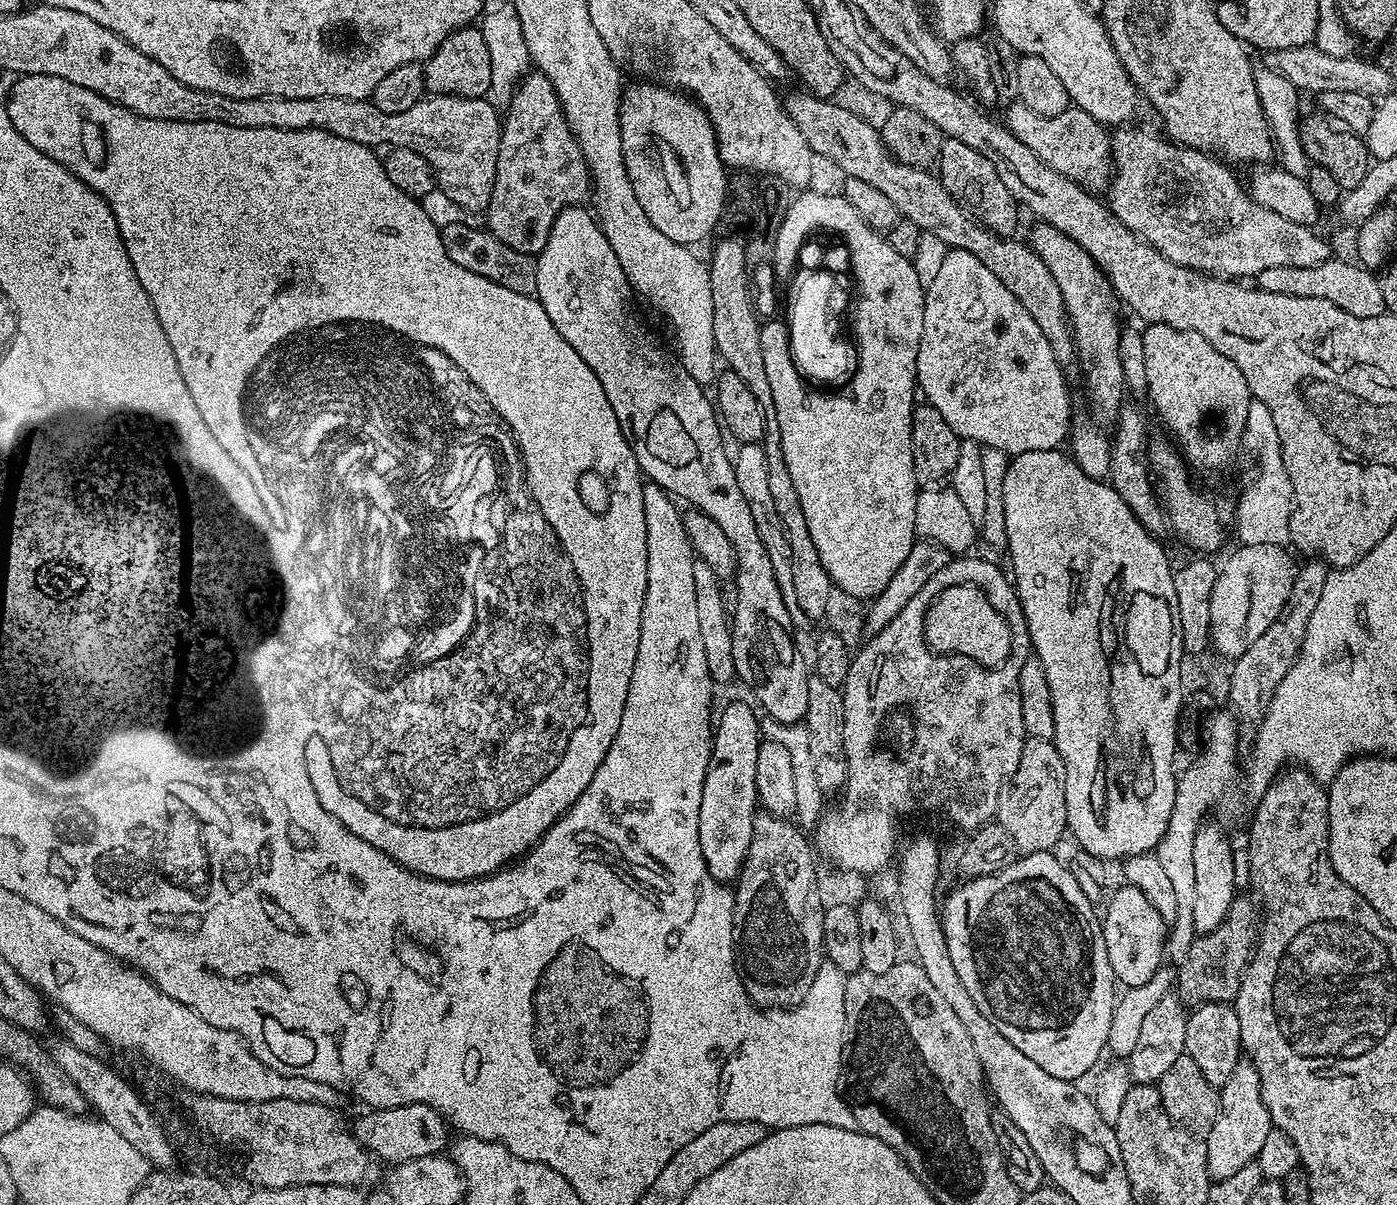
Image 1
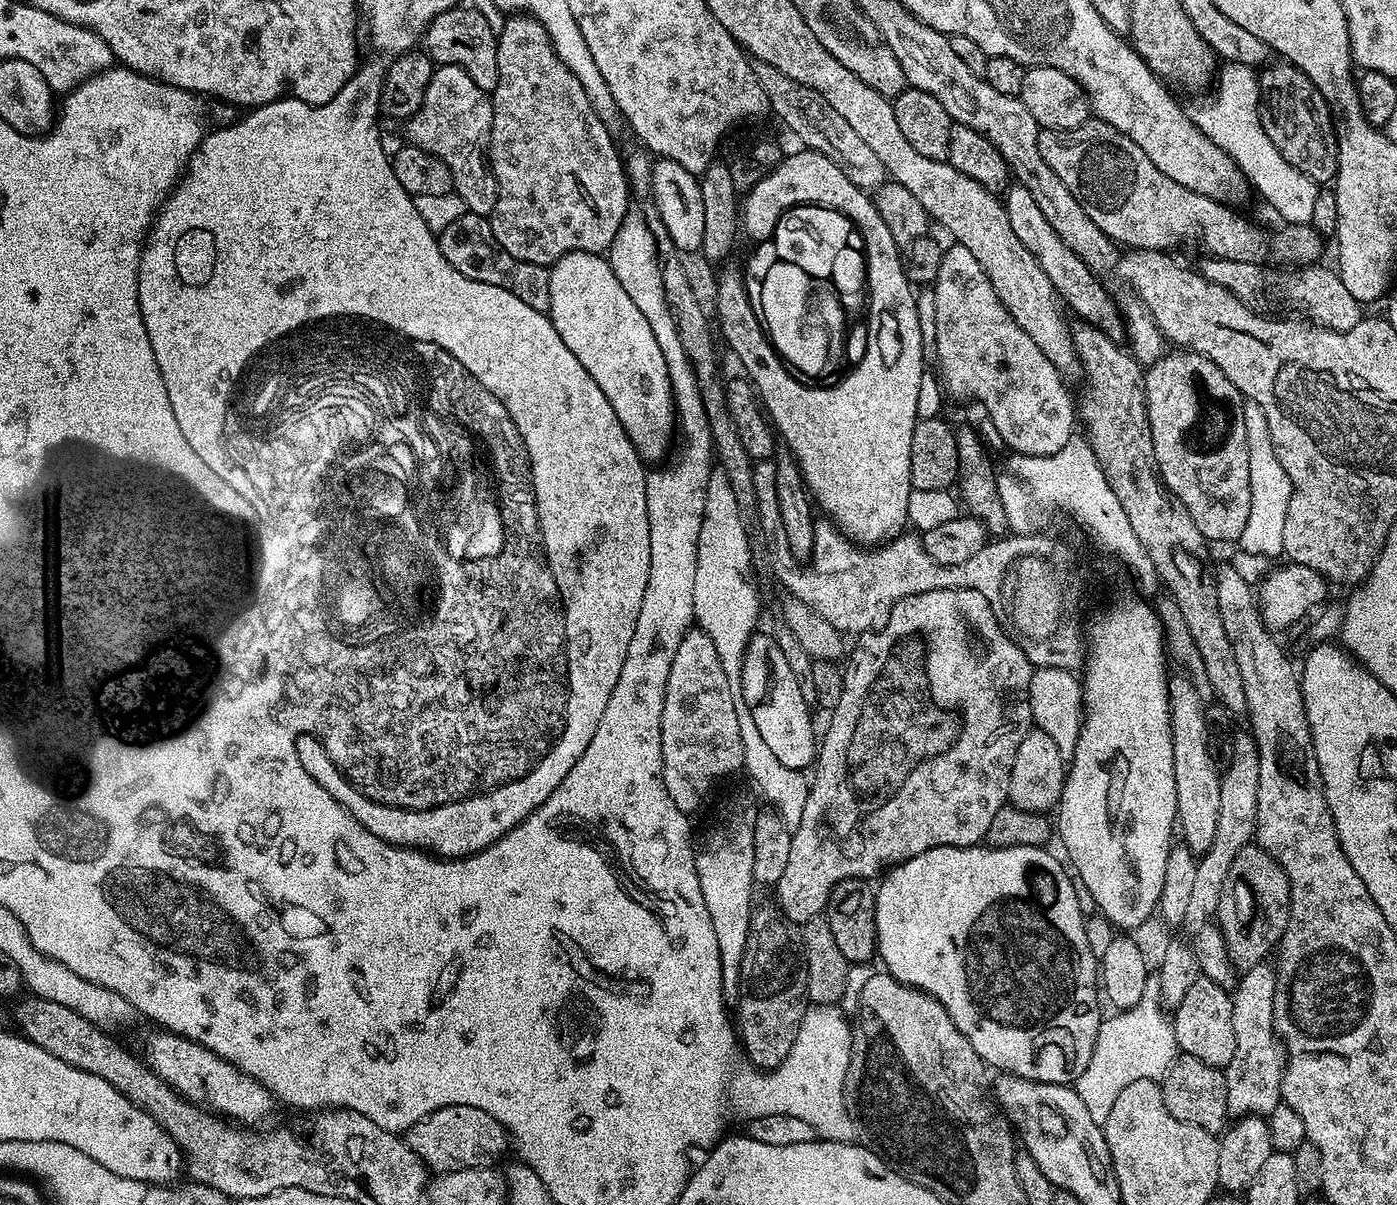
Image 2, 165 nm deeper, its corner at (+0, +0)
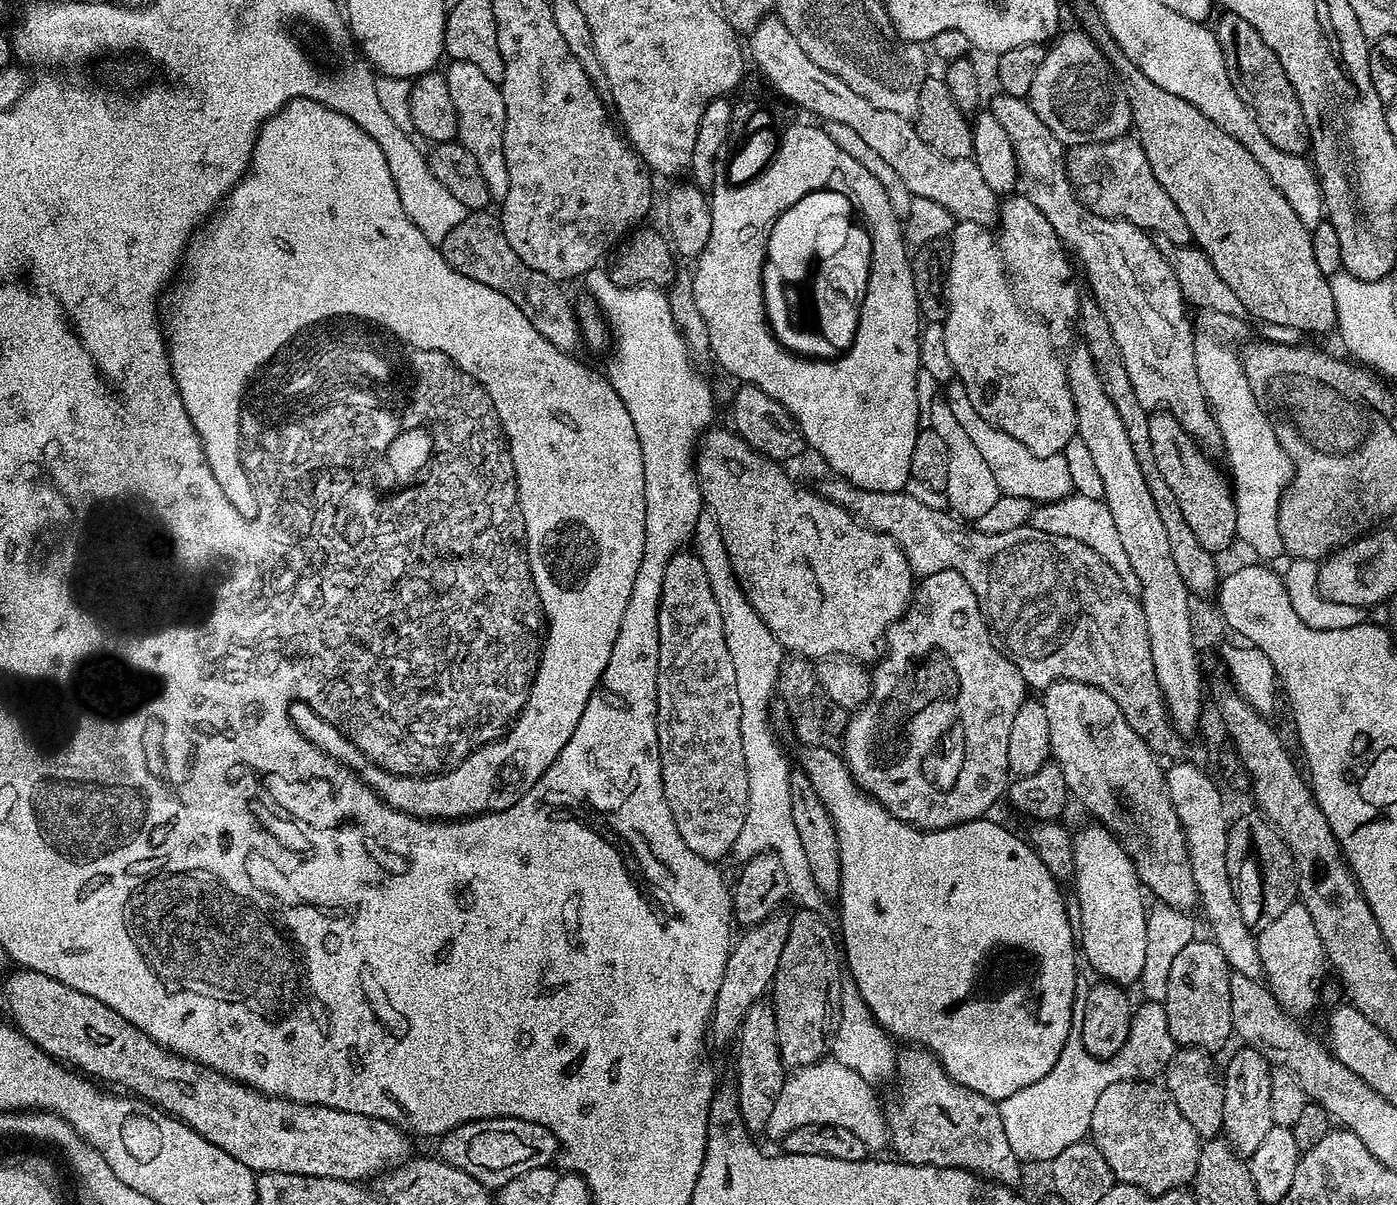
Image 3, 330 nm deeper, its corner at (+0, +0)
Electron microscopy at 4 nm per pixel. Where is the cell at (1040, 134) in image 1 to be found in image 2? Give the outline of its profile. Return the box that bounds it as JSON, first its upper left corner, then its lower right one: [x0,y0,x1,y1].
[1038,118,1325,266]

